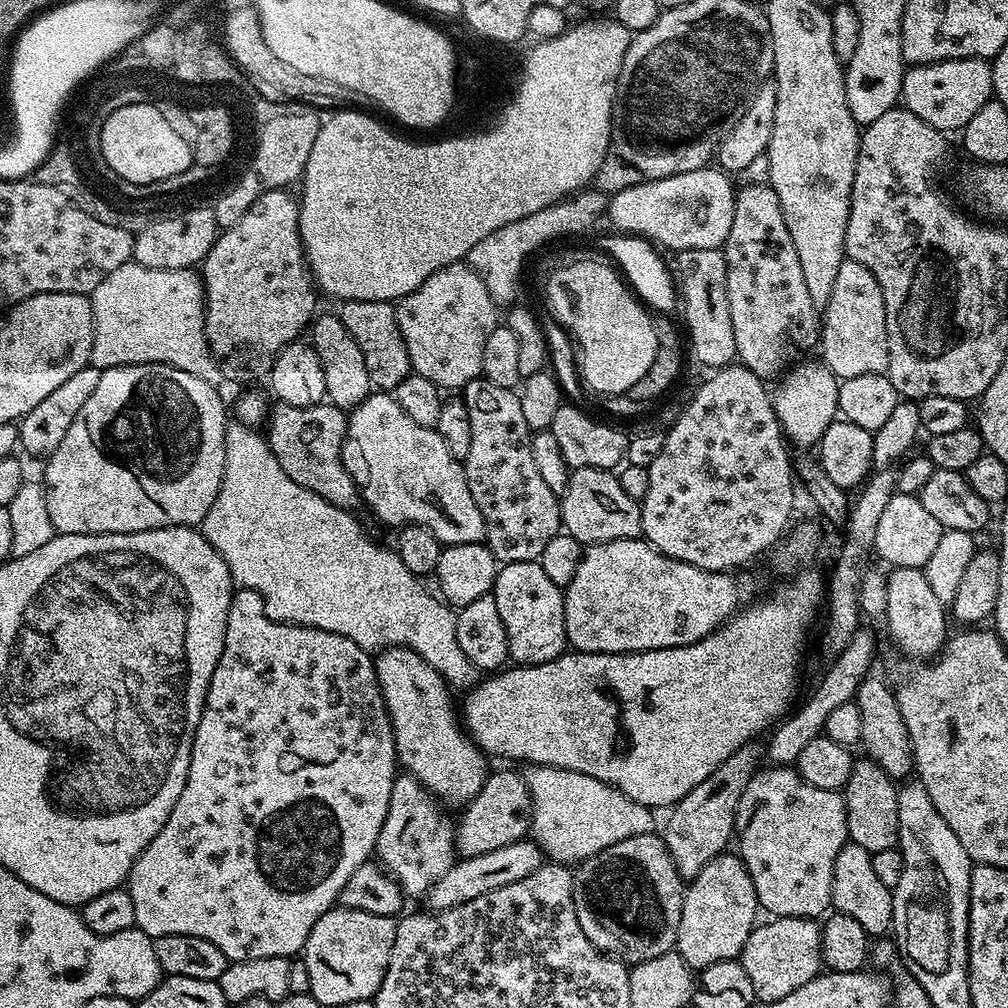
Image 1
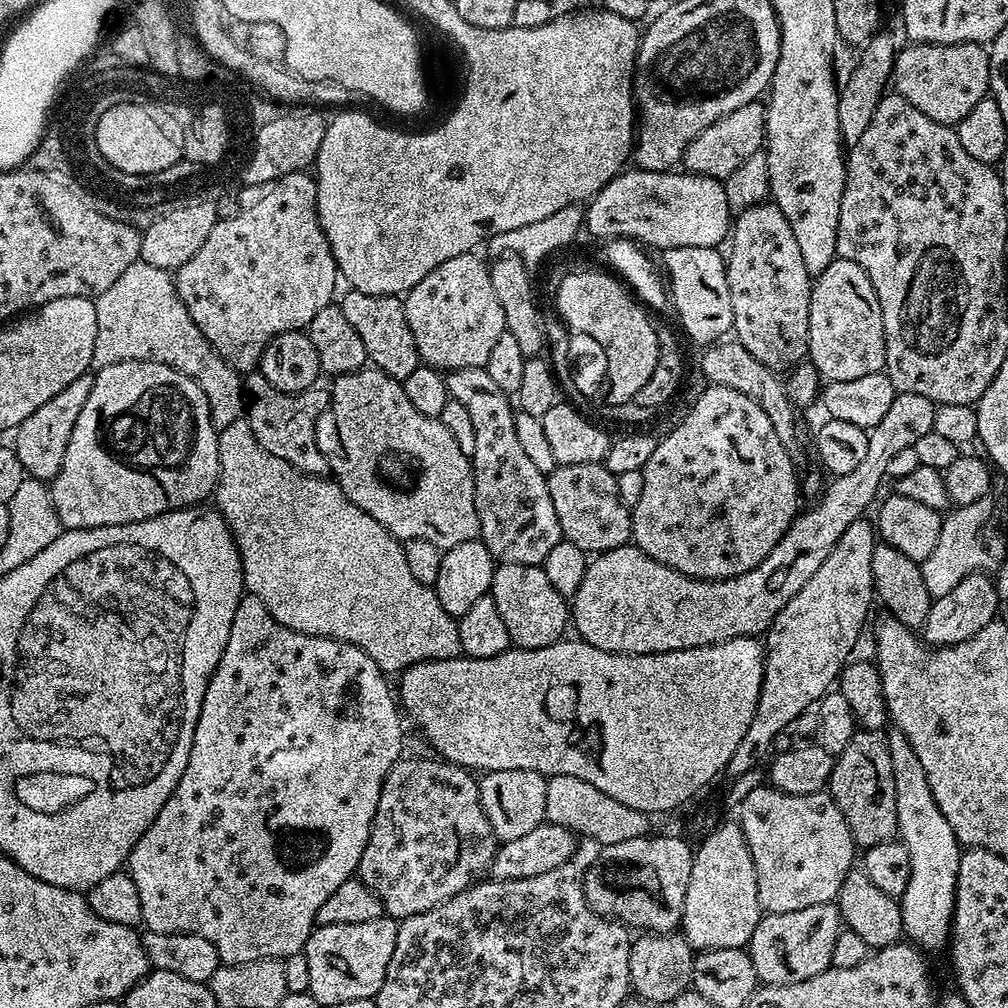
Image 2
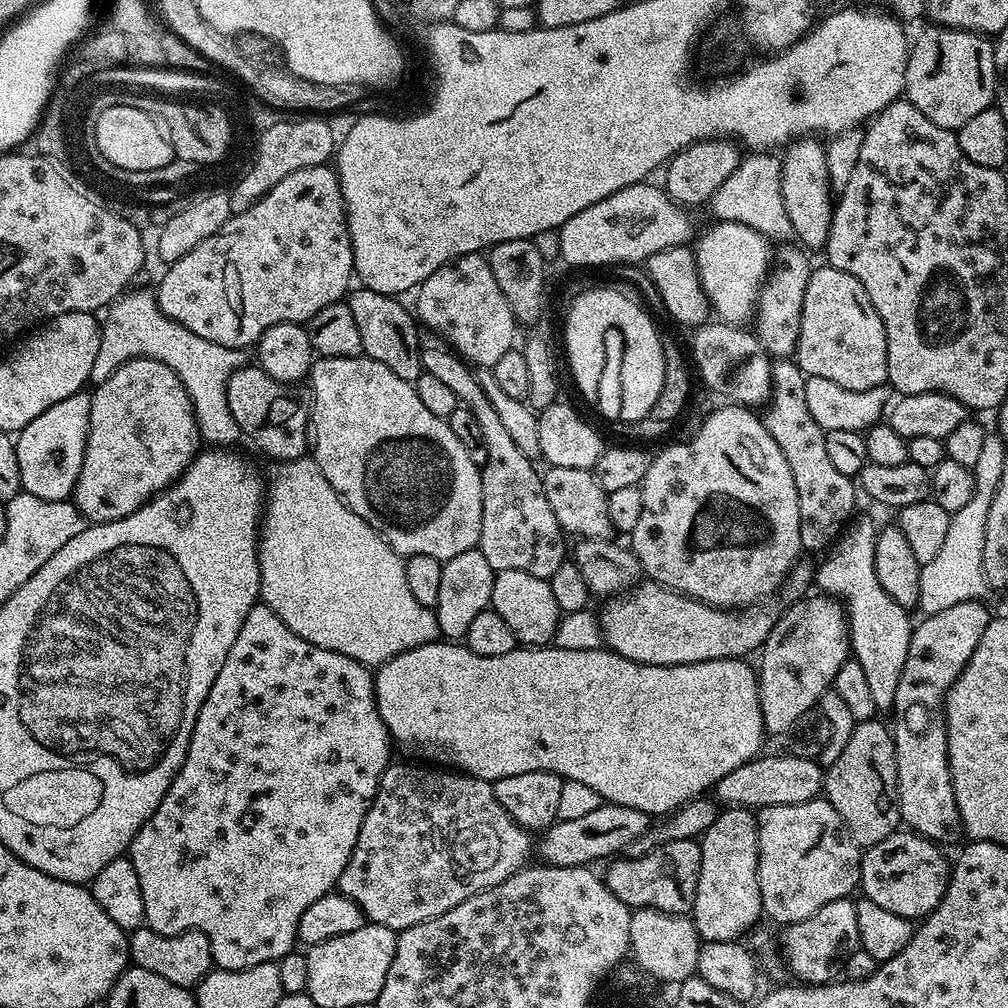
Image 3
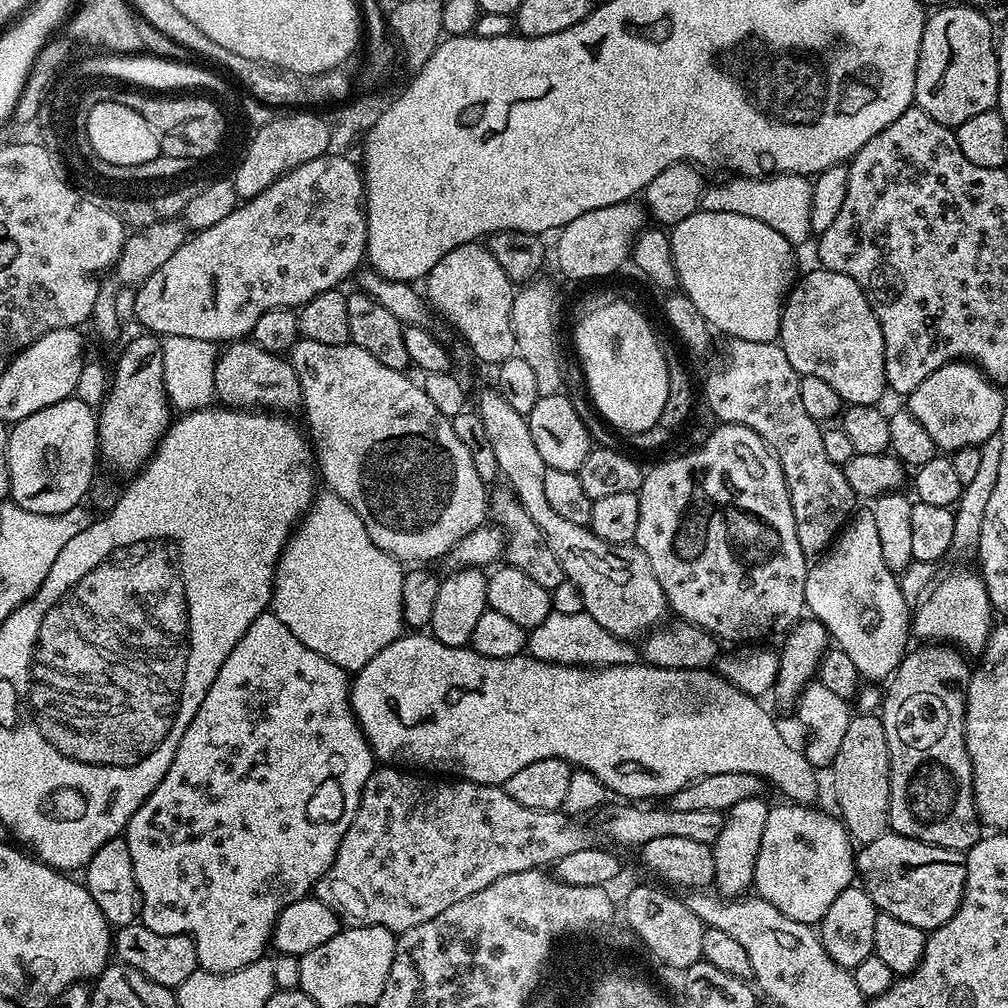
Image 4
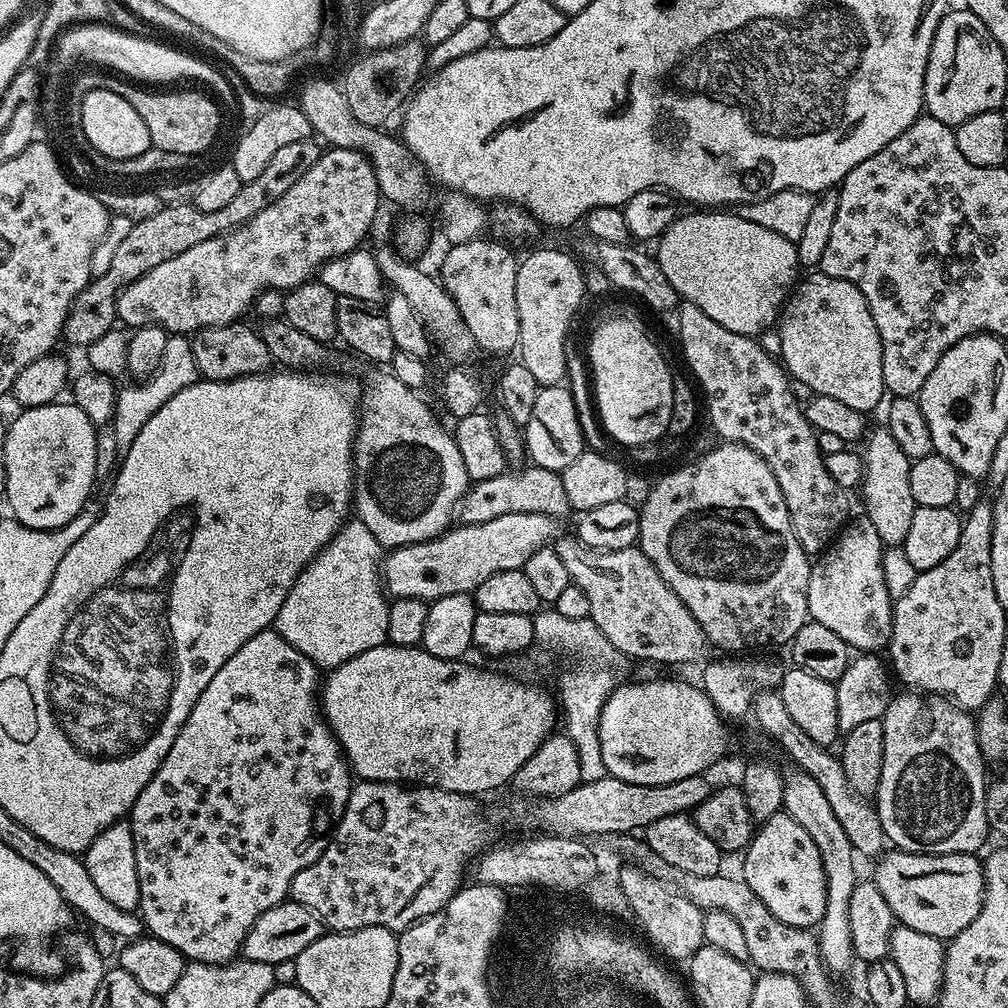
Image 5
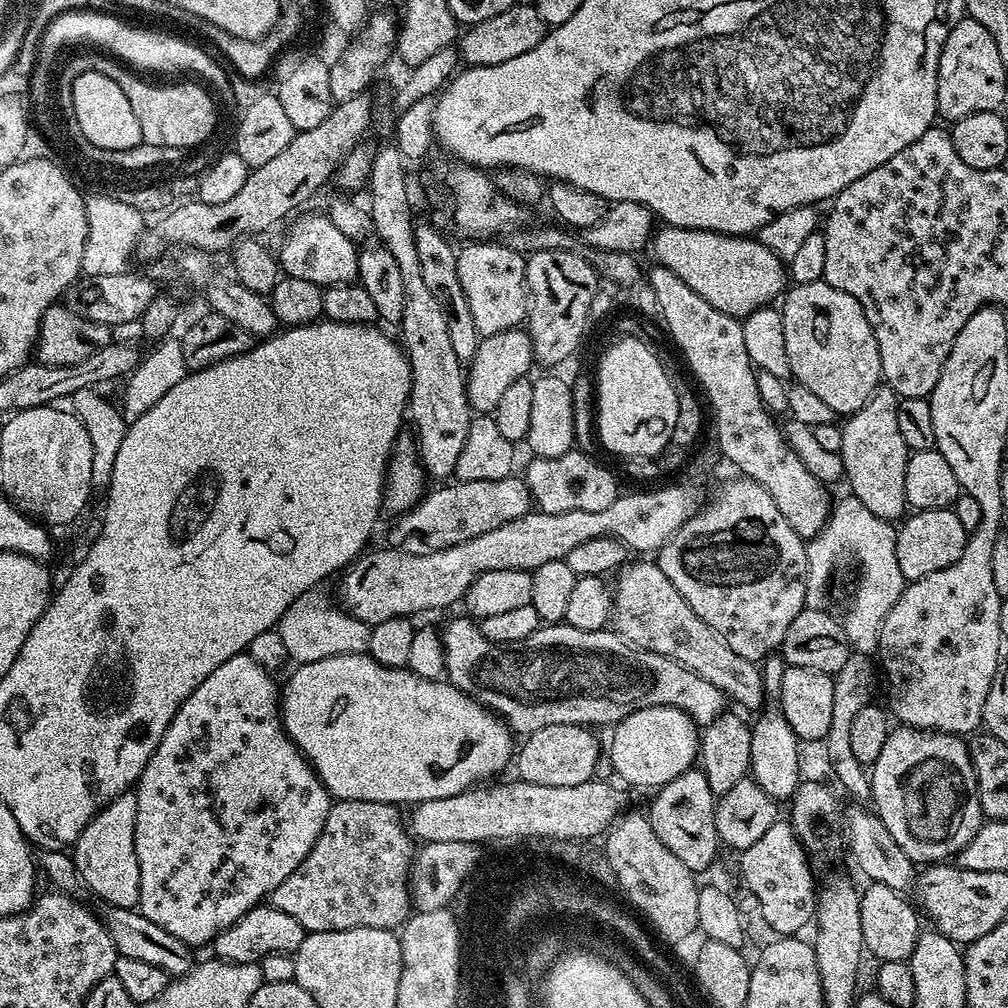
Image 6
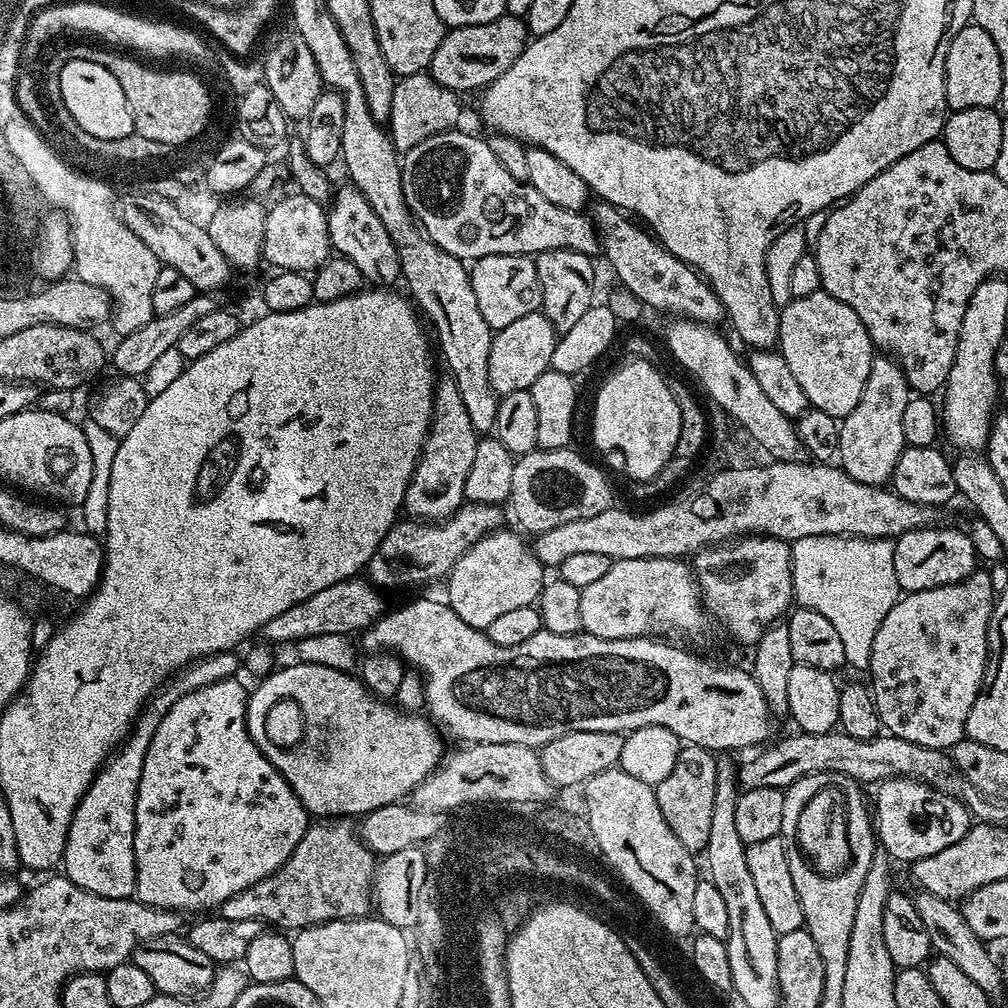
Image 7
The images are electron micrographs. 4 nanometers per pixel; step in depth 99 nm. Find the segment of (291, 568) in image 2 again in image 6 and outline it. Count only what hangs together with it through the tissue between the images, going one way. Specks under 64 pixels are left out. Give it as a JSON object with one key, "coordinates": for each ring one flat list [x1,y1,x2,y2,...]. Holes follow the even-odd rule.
{"coordinates":[[313,590,299,596,288,607,286,614,282,614,278,625,280,644,284,647,285,654,290,659,296,660,292,662,302,665,306,662,318,662,318,658,330,658,355,652,367,653,369,625,354,618,333,601,332,604,320,593,320,590]]}

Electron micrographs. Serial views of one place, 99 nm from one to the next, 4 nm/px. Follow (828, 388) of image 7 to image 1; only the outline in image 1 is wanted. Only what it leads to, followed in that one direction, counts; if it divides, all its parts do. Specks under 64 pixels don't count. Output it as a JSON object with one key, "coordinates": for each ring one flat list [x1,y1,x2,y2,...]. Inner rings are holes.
{"coordinates":[[847,258,842,266,838,266,838,278,834,278,830,302,822,308,819,350,822,363,839,381,857,378,858,375,887,373,886,306,882,302,882,290,866,266]]}

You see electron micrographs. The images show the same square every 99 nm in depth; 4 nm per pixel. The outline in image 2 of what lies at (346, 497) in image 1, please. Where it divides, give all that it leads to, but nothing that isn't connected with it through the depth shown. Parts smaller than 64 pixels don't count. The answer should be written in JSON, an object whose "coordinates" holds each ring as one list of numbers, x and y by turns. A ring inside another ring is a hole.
{"coordinates":[[249,375,246,380,246,419,262,450,290,462,290,466,307,476,323,477,329,471,330,460,320,453,316,423,323,412,325,415,329,411,330,392,327,387,320,387,313,386,306,392,283,392,270,386,264,376]]}

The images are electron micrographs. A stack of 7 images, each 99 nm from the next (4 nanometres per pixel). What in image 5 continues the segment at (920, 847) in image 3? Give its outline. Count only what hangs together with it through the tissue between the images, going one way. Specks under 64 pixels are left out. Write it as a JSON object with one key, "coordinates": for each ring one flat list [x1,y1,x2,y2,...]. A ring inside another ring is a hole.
{"coordinates":[[888,850,875,864,874,879,878,890,882,890,882,896,890,902,890,910,897,921,910,926,910,930,919,930,922,934,930,934,930,938,947,942,962,934,962,930,978,918,978,910,982,910,984,865,979,855,959,852,935,856]]}

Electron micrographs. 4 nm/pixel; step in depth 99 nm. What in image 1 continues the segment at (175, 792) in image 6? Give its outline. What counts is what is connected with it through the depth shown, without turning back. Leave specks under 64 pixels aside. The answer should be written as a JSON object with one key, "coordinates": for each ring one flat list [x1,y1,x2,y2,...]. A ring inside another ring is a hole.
{"coordinates":[[241,588,233,591,222,658,218,658,218,666,210,678,204,709,192,739,190,770,182,794,178,794,178,802,174,802,174,810,170,810,170,818,166,818,162,830,158,830,154,842,150,842,134,862,126,881,130,898,134,898,136,927,153,938,166,934,206,938,206,942,214,942,214,946,226,954,229,962,295,957,303,949,306,938,310,938,314,922,339,901,342,886,346,886,350,874,354,874,358,866,369,863,375,853,378,834,382,822,386,822,386,810,390,806,390,790,397,775,392,719,388,717,388,707,380,692,373,657,342,634,301,624,279,624,268,617,264,599,254,590]]}

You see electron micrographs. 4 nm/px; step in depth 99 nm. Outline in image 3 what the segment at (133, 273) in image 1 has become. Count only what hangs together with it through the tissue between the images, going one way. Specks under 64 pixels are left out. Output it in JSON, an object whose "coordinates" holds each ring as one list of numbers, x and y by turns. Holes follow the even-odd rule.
{"coordinates":[[125,291,116,297,106,309,100,330,98,358,94,358,93,377,103,378,114,374,118,366,139,356,162,362,174,370,182,382,188,397,192,399,192,409,196,411,196,424,201,437,212,446,232,446,242,433,230,406,226,402,226,386,238,369,245,367,245,353,239,348,218,346,218,342,206,342,198,338,186,326,171,320,158,306,155,295,148,292]]}

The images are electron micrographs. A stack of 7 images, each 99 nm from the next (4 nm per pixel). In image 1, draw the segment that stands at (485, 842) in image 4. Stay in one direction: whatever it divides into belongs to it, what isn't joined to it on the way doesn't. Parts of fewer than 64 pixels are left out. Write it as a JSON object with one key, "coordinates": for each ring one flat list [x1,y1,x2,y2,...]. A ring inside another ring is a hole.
{"coordinates":[[407,774,397,775,394,786,390,790,390,806,386,810,386,822,382,822,382,830,378,834,374,856,380,867,395,880,405,897,427,897,430,886,434,886,434,882,438,882,438,878,442,878,442,874,446,874,446,870,450,870,452,864,455,864,458,859,457,825,453,817,451,820,443,810,445,811,436,797,431,792,427,792,414,777]]}

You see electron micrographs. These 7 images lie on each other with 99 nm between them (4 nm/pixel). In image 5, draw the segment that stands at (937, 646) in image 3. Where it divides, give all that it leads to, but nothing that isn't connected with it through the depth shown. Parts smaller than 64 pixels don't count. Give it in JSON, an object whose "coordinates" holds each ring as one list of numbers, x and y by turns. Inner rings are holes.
{"coordinates":[[904,690,893,695,883,716,884,753,882,774,876,787,874,803,882,822,882,830,902,852,922,854,979,853,984,839,990,836,984,793,984,767,986,761,976,737,976,720,973,713,964,711,957,704,942,696,921,694,915,690]]}

